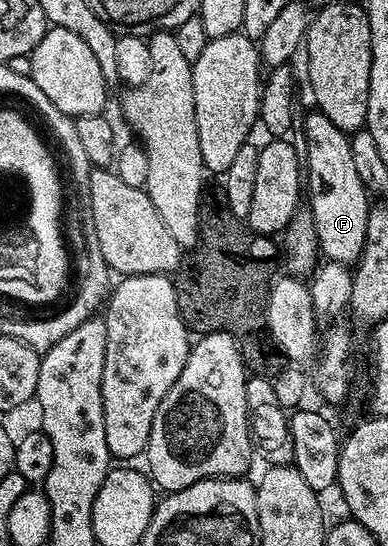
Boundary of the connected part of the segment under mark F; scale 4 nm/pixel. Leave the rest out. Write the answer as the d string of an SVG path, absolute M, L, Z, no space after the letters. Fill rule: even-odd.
M319 109L304 119L304 135L308 140L302 147L302 163L306 168L306 207L312 212L316 244L320 247L321 256L329 263L355 264L362 253L362 245L366 241L366 221L370 196L368 190L362 185L362 177L358 177L352 154L350 154L350 137L330 117L326 117Z

